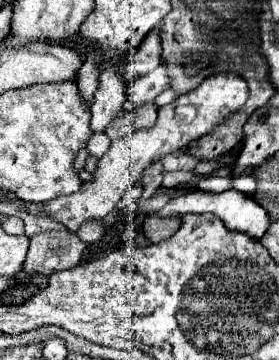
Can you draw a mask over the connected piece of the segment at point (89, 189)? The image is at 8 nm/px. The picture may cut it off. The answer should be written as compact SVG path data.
M214 74L206 78L196 90L160 108L154 128L112 140L108 152L100 158L98 168L92 174L94 178L90 182L82 182L82 188L78 192L70 196L60 196L44 204L28 204L26 212L34 216L48 216L50 220L62 224L72 232L78 230L78 226L88 218L104 218L116 208L118 200L130 186L142 182L144 170L150 168L152 162L160 160L160 156L164 154L182 150L190 142L202 138L206 132L212 132L228 114L236 112L246 102L246 98L248 98L248 86L240 76Z

